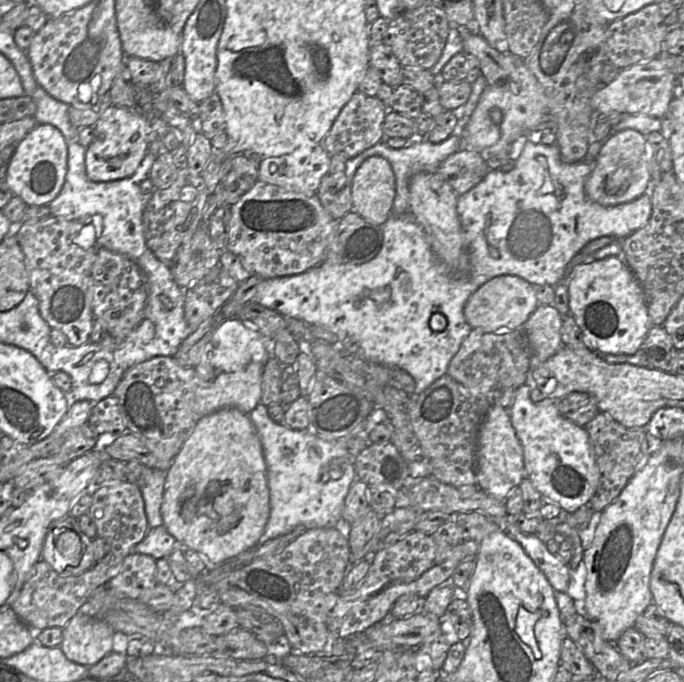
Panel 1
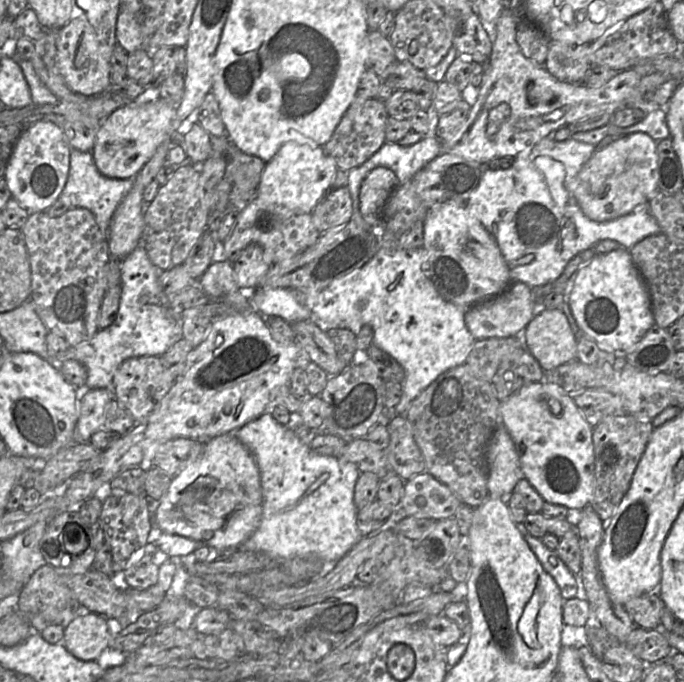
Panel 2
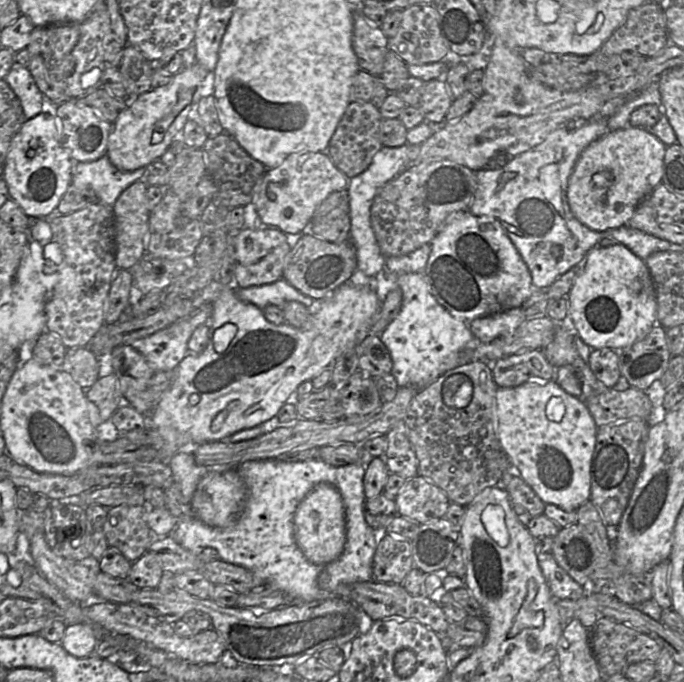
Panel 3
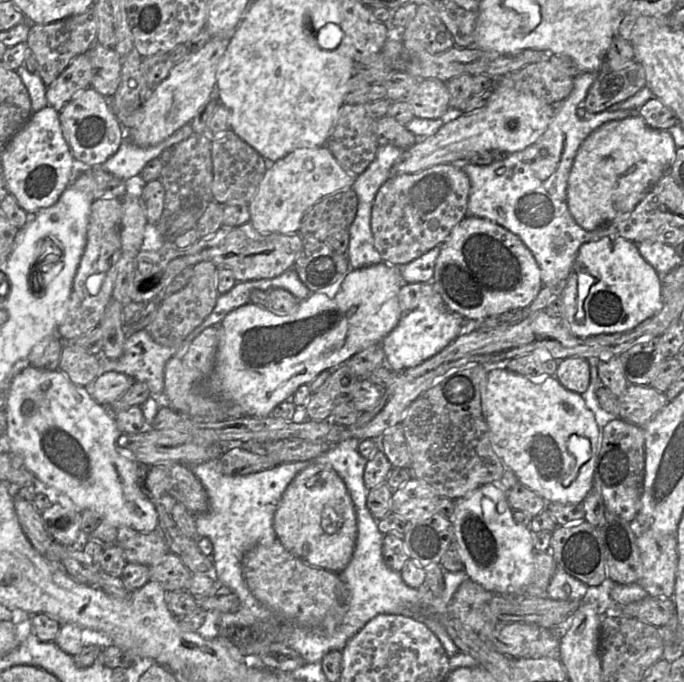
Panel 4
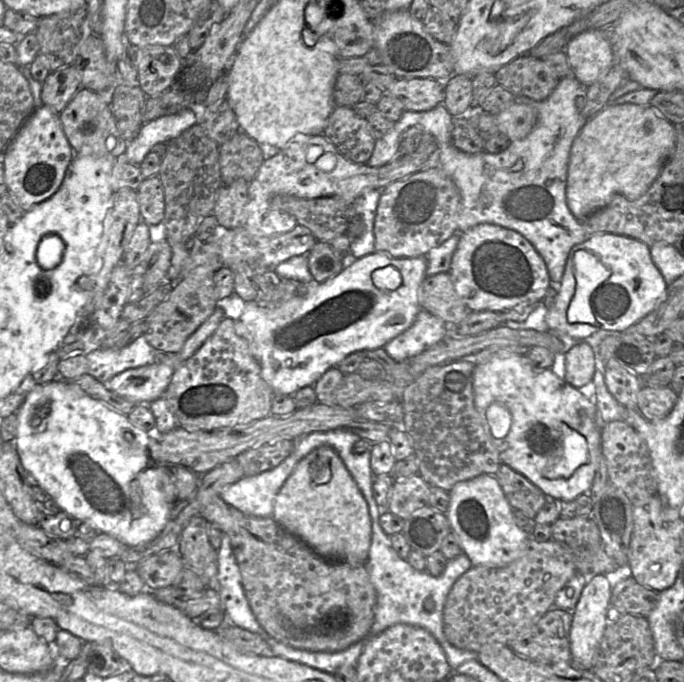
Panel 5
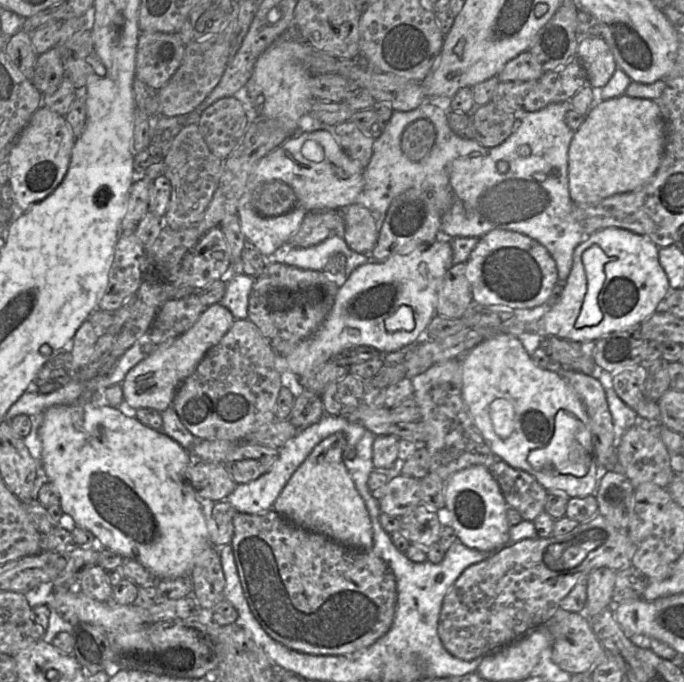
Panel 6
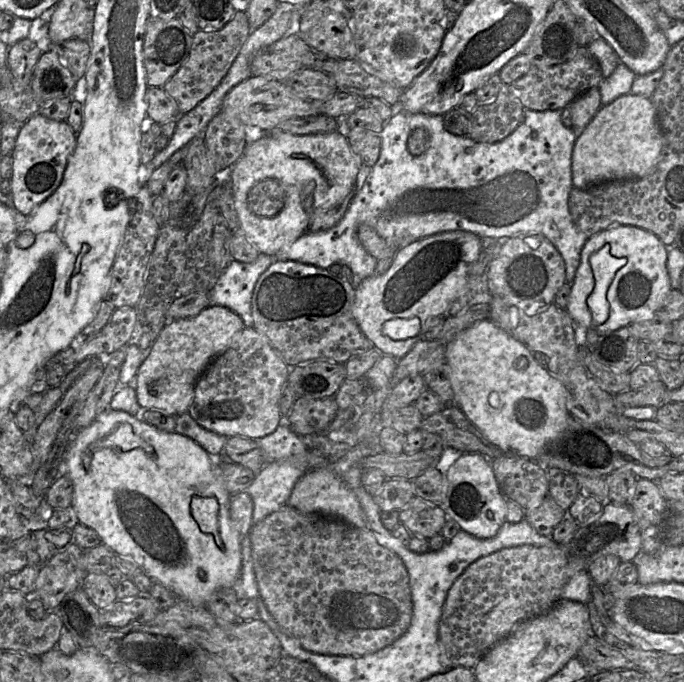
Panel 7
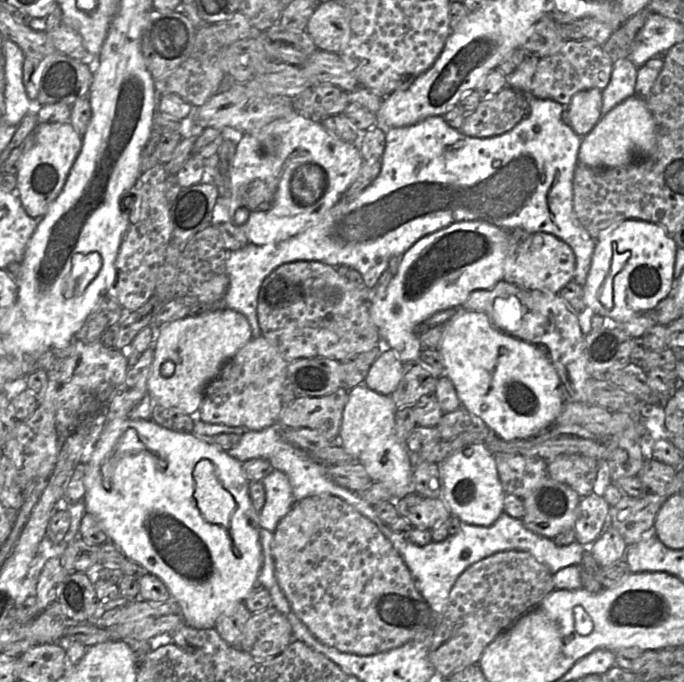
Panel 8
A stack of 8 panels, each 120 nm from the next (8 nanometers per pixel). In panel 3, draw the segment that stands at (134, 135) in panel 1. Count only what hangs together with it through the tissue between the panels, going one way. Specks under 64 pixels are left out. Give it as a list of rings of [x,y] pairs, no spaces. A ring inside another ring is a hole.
[[[195,63],[177,72],[169,84],[152,88],[137,97],[128,97],[131,98],[129,104],[112,124],[108,138],[106,155],[110,162],[119,170],[134,171],[159,160],[194,113],[208,73]]]

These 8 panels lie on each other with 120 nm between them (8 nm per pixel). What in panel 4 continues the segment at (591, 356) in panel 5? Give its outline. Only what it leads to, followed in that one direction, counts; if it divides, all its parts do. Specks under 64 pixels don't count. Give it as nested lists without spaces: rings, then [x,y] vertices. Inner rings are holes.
[[[567,357],[558,361],[554,375],[563,387],[572,392],[583,394],[590,382],[590,366],[583,357]]]

